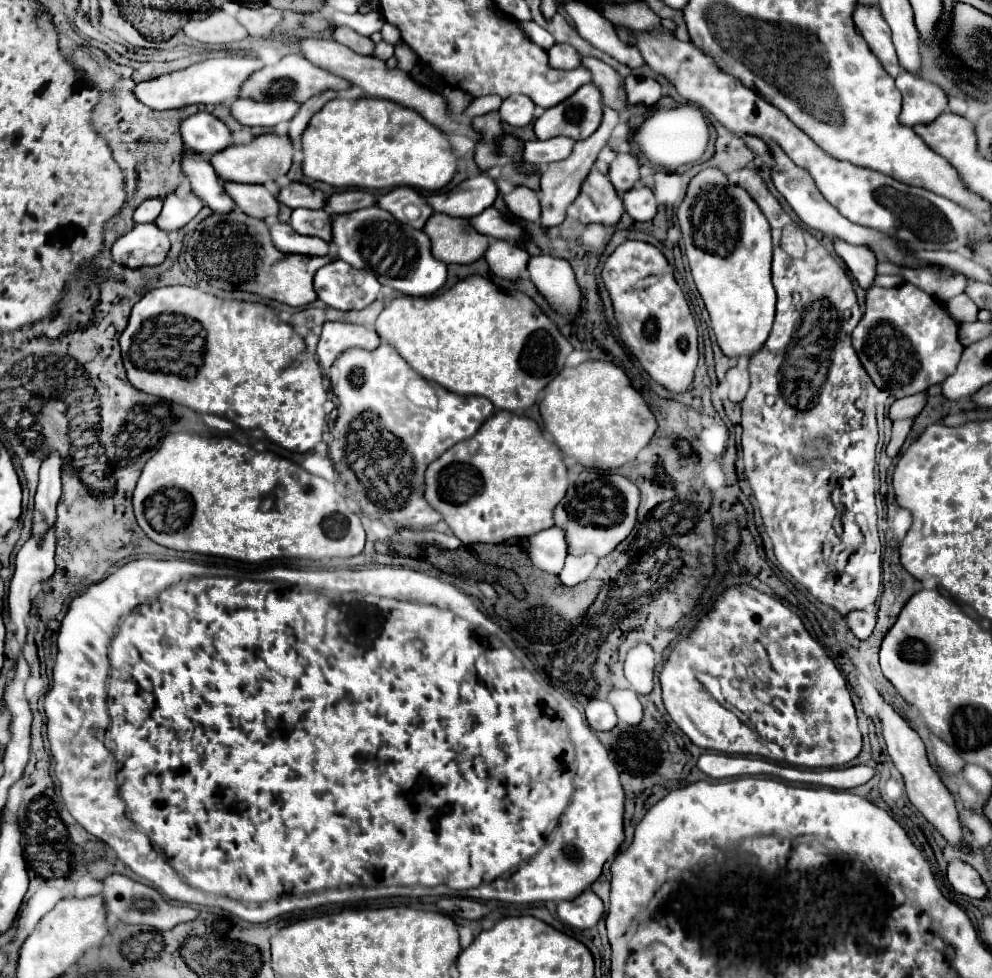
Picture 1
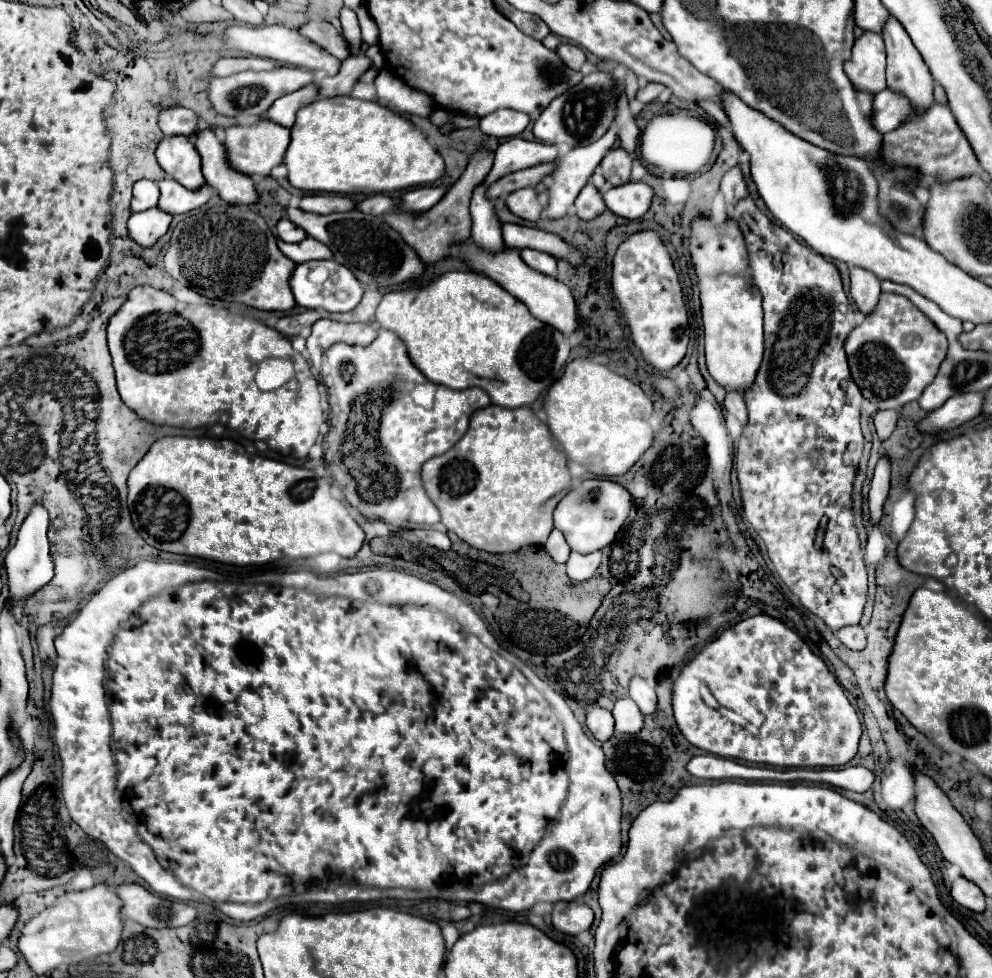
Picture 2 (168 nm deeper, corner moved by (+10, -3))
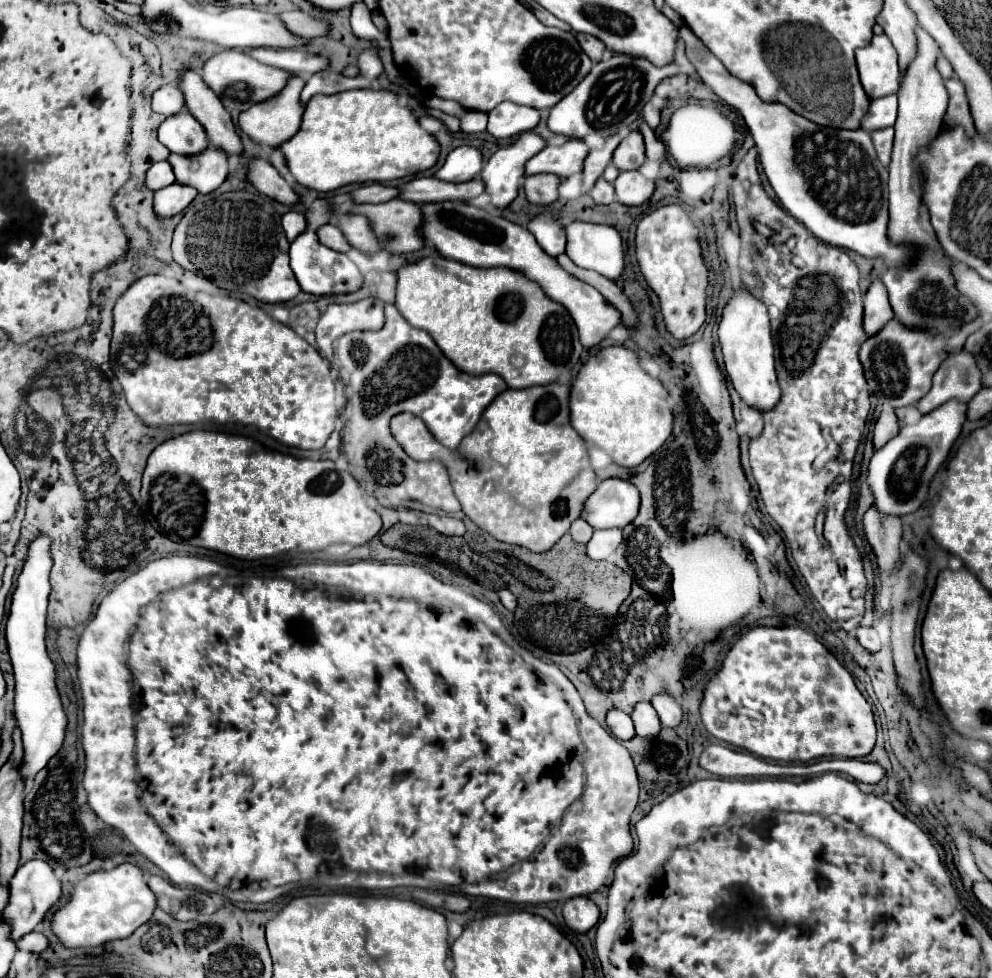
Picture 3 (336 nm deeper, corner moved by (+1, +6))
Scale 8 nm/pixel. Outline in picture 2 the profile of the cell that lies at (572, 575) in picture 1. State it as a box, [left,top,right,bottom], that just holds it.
[566,550,602,582]

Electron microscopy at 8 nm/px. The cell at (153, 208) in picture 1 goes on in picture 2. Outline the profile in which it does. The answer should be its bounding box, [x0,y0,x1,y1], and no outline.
[132,180,158,212]

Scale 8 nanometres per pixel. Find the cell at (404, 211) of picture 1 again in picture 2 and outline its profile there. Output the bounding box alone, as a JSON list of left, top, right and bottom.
[398,186,448,212]

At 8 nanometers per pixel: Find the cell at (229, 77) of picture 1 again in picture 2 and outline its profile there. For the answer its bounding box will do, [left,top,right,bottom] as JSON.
[210,56,280,76]

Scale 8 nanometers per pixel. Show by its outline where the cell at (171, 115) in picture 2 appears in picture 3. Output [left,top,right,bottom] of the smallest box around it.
[153,85,183,117]

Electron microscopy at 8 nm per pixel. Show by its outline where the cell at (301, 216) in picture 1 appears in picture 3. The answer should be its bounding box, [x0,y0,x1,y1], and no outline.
[283,211,307,241]

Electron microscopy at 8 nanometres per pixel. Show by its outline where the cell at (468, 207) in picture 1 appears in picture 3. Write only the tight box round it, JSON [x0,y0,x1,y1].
[525,139,587,177]

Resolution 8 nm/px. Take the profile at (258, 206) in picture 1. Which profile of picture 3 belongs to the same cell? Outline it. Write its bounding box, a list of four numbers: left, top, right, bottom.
[179,71,243,157]

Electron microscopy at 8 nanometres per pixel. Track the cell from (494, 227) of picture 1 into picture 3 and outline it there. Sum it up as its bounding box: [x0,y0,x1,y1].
[565,221,623,279]

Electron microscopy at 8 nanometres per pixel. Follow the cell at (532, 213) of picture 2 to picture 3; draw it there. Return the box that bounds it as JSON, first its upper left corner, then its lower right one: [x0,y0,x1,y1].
[523,175,559,205]

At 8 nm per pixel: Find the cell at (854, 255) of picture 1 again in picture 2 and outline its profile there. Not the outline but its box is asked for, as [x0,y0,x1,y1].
[850,268,880,316]

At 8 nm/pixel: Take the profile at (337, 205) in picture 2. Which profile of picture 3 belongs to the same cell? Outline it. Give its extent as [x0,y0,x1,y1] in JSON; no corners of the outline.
[349,183,399,205]

